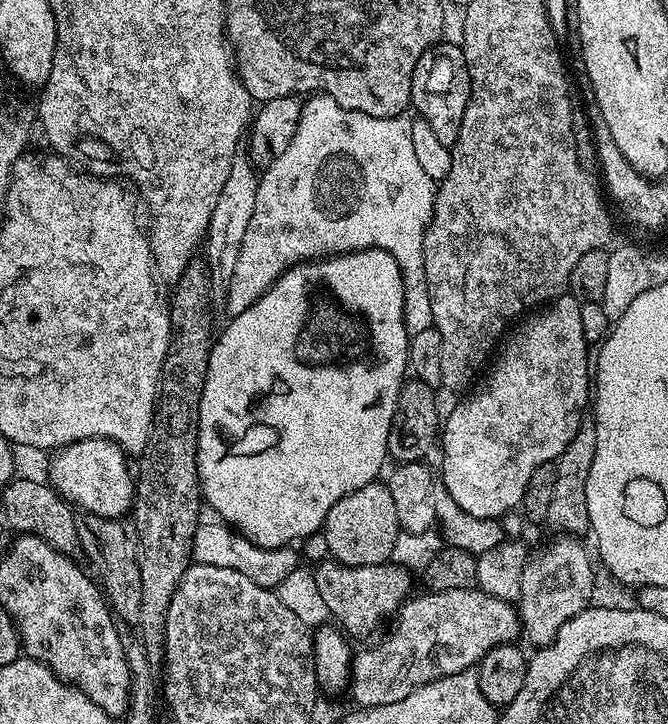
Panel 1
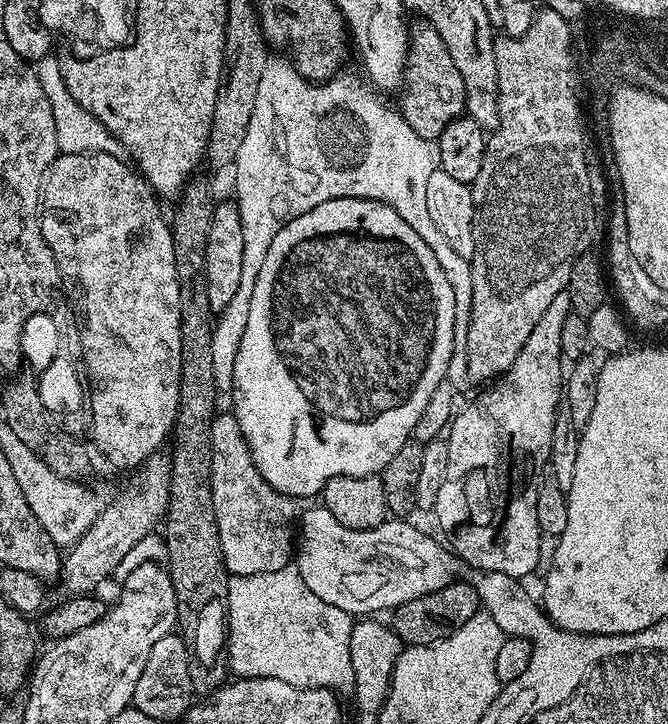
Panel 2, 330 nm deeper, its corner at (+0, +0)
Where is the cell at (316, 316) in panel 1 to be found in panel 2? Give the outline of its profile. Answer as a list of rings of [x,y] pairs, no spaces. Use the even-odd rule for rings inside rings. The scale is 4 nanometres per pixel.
[[[349,196],[334,198],[330,202],[322,202],[322,206],[314,206],[314,210],[294,218],[290,223],[283,224],[278,230],[278,234],[274,234],[274,242],[270,242],[270,250],[266,250],[262,270],[258,270],[258,282],[254,282],[254,294],[250,297],[250,315],[246,322],[246,334],[242,334],[242,342],[236,346],[234,378],[232,379],[230,393],[233,408],[231,408],[231,411],[235,415],[242,432],[242,438],[252,455],[254,466],[258,468],[262,478],[266,480],[270,487],[278,490],[284,496],[299,498],[299,496],[319,497],[330,478],[374,476],[383,472],[386,462],[390,462],[390,458],[394,458],[394,454],[398,454],[398,450],[402,450],[402,446],[409,443],[412,428],[418,422],[418,418],[422,418],[422,410],[426,410],[426,402],[430,402],[430,394],[434,394],[434,390],[439,384],[445,383],[448,375],[448,363],[454,351],[452,343],[457,343],[458,340],[456,334],[457,315],[458,309],[454,302],[454,290],[450,290],[450,282],[446,282],[446,274],[442,274],[442,266],[438,266],[438,258],[434,258],[434,250],[430,250],[430,246],[426,246],[426,242],[422,242],[421,236],[407,224],[406,218],[402,218],[402,214],[398,214],[398,210],[394,210],[388,204],[383,204],[377,200],[367,200],[366,198],[350,198]]]

